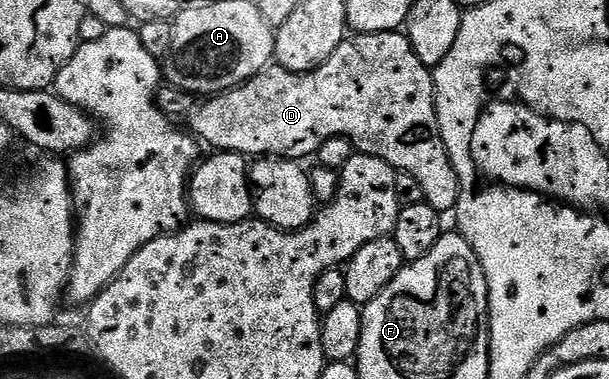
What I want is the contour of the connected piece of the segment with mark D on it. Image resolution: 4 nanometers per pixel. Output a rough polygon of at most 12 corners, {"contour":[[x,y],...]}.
{"contour":[[402,31],[348,35],[202,101],[211,150],[302,161],[345,136],[459,207],[435,77]]}

